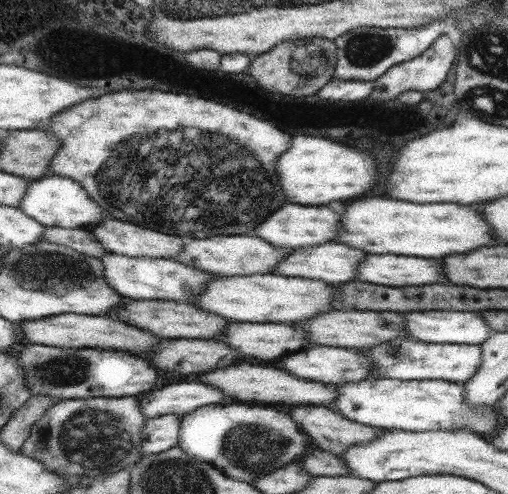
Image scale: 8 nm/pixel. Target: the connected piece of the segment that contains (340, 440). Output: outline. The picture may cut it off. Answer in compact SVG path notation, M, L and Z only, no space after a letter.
M289 405L289 416L297 428L313 440L315 448L334 455L340 455L347 447L365 443L384 432L381 428L341 418L337 412L322 405Z

